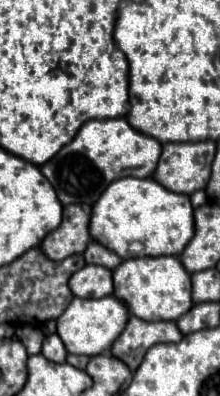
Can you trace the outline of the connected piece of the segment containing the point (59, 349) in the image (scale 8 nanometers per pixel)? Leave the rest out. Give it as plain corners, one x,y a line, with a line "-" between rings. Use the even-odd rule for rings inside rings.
48,335
44,339
44,345
42,345
42,355
54,363
64,363
68,351
66,351
66,347
58,335

